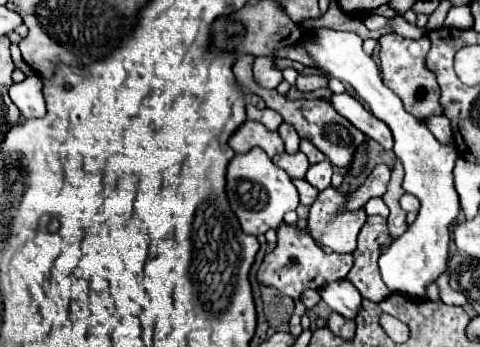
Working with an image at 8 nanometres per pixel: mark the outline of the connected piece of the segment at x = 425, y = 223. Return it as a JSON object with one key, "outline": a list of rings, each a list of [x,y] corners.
{"outline":[[[317,29],[313,35],[305,37],[301,45],[319,63],[319,69],[327,71],[339,81],[345,79],[347,83],[351,83],[359,97],[373,111],[373,115],[387,123],[387,127],[393,131],[393,151],[405,167],[403,189],[421,201],[421,209],[413,225],[409,225],[409,229],[401,237],[397,237],[393,245],[381,255],[379,269],[391,293],[403,293],[411,299],[425,301],[427,285],[435,283],[437,277],[447,271],[449,227],[459,215],[459,195],[453,187],[453,167],[457,161],[457,149],[453,145],[439,143],[423,121],[415,119],[403,109],[401,99],[389,87],[385,87],[375,57],[363,51],[363,39],[357,33]]]}

